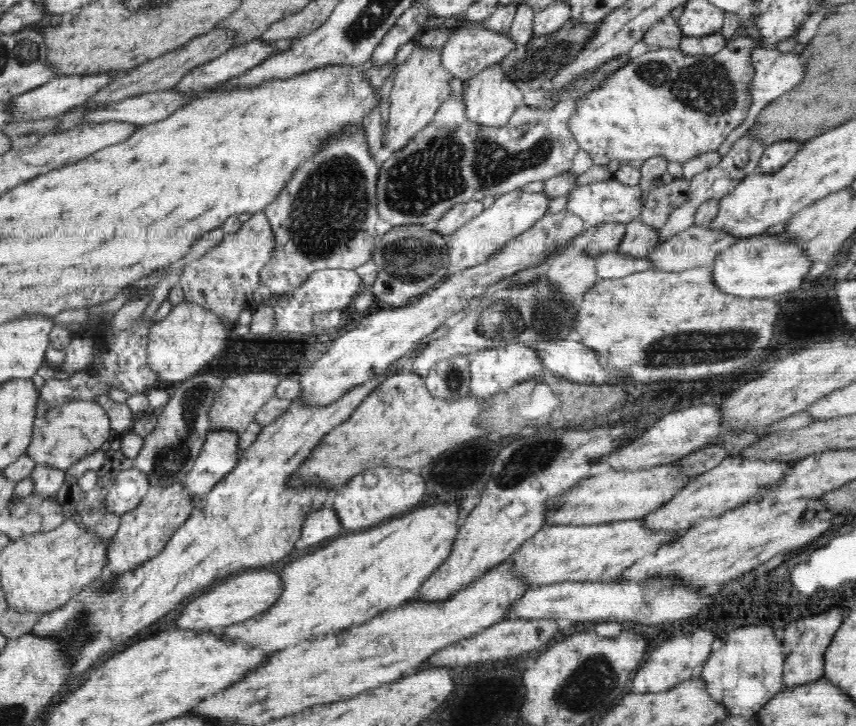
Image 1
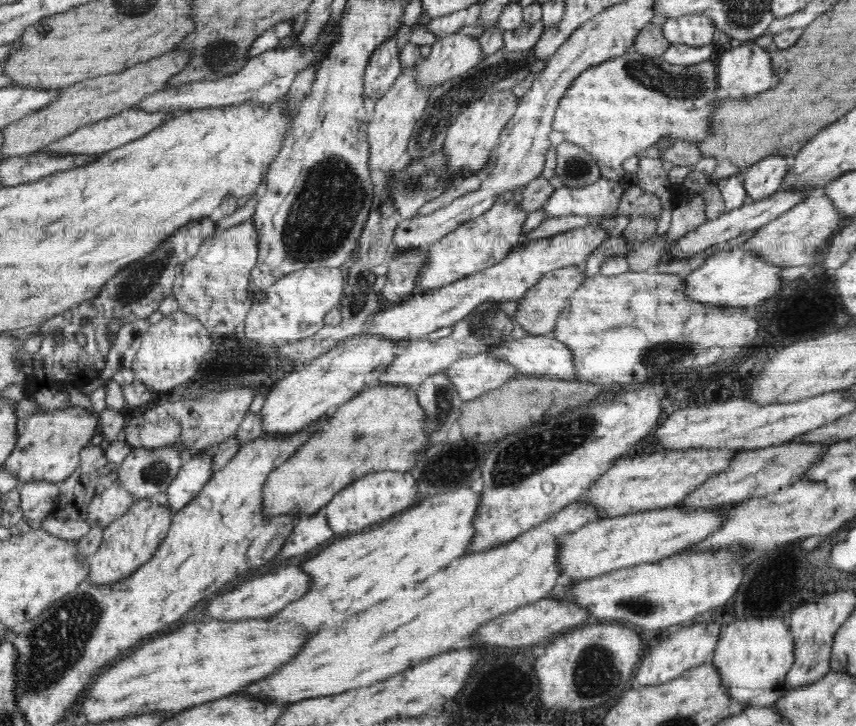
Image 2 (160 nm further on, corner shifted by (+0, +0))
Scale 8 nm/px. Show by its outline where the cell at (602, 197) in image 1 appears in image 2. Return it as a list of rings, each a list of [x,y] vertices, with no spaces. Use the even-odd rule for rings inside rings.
[[[600,176],[594,184],[580,188],[556,189],[542,205],[547,218],[584,215],[588,218],[614,218],[625,181]]]

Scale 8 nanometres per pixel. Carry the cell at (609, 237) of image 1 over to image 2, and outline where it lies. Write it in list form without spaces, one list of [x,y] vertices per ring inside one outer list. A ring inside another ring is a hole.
[[[586,225],[569,231],[528,241],[517,245],[494,266],[479,270],[465,276],[452,284],[431,289],[428,292],[414,294],[411,300],[403,304],[383,306],[375,313],[370,326],[364,329],[365,334],[379,334],[394,342],[408,342],[412,339],[427,337],[430,332],[446,326],[454,326],[456,322],[466,318],[470,312],[485,303],[504,303],[518,301],[530,290],[542,275],[566,266],[582,266],[607,238],[606,229],[602,225]]]

